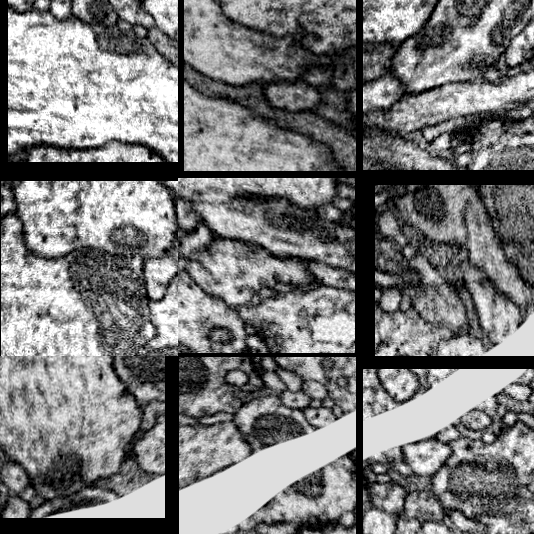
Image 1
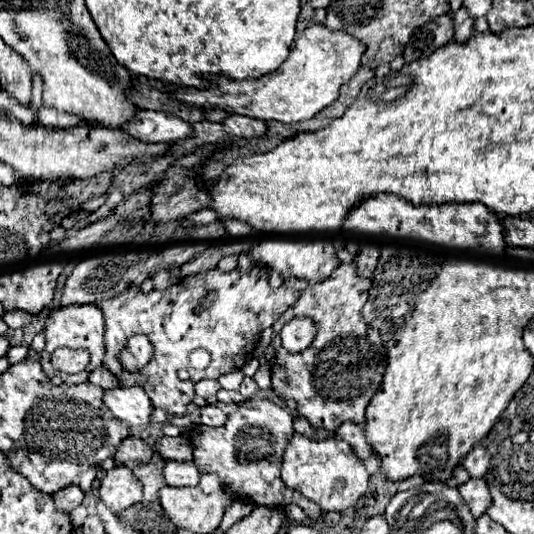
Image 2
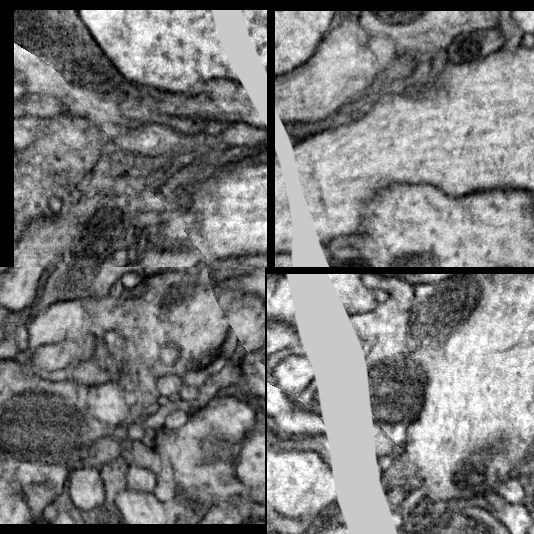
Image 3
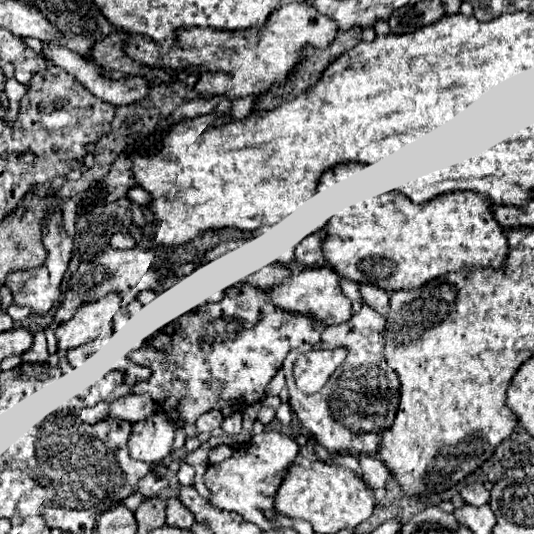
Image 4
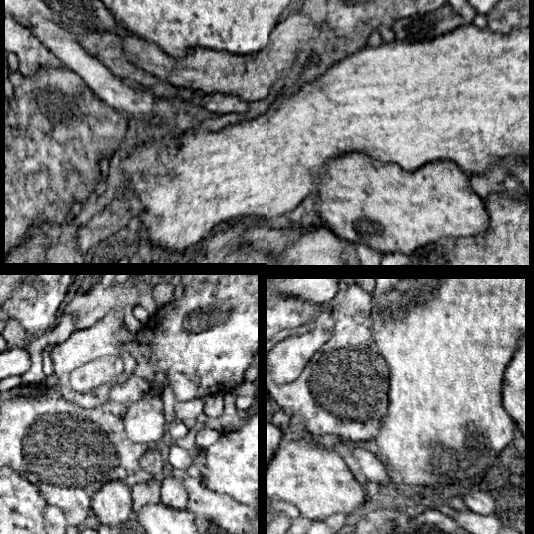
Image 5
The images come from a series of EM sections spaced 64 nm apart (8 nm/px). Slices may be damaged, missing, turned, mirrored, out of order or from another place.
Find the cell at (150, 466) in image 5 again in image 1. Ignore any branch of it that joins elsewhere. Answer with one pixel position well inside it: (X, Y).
(421, 506)

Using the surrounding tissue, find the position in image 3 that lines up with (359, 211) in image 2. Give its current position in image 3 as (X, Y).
(390, 204)

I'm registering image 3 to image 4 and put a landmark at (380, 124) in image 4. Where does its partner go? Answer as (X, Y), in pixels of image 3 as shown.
(432, 147)

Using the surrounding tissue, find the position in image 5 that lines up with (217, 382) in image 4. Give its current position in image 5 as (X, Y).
(194, 372)

